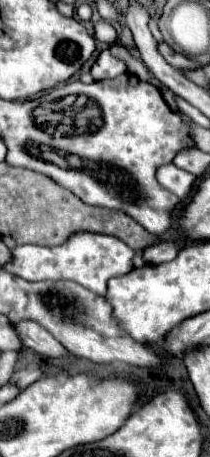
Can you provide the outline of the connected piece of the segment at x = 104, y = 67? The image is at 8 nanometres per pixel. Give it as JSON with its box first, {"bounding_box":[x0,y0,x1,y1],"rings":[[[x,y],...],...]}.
{"bounding_box":[91,49,127,81],"rings":[[[103,49],[91,67],[91,75],[95,81],[97,79],[113,79],[121,73],[127,73],[127,65],[125,65],[125,61],[119,61],[117,57],[113,57],[109,49]]]}

